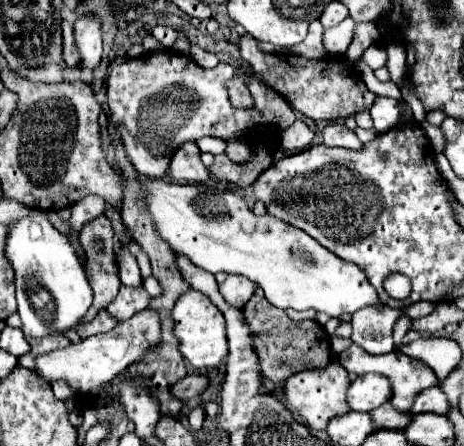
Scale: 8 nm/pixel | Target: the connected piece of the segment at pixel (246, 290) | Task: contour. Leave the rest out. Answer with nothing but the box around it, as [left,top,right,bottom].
[220,275,256,309]

